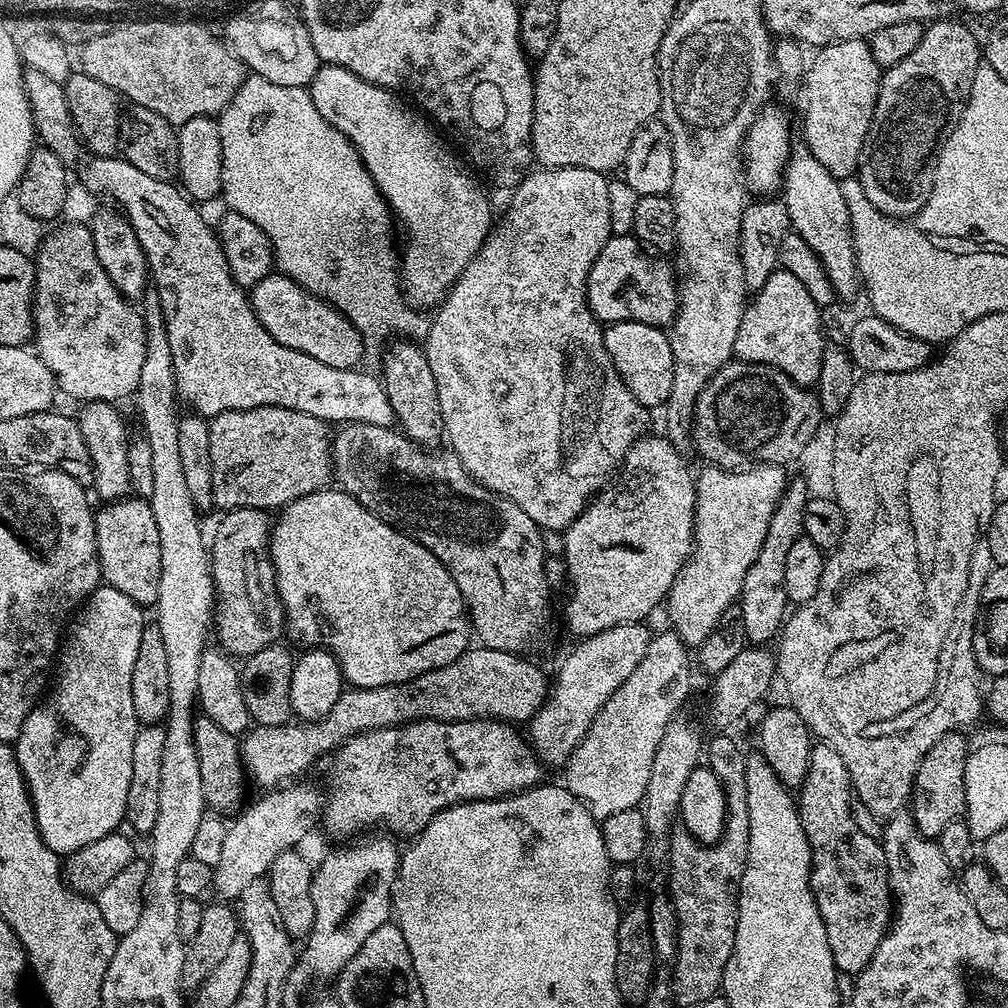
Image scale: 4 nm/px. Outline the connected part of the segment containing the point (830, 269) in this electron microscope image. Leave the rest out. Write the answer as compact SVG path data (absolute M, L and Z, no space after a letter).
M803 142L793 143L784 168L782 199L788 208L788 219L794 232L806 240L821 260L833 290L841 301L848 300L858 288L856 248L852 245L850 214L842 198L840 180L831 176Z

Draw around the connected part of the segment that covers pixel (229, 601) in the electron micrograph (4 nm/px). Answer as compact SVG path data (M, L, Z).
M229 508L223 513L224 516L216 524L216 533L210 536L210 563L212 565L212 585L216 587L216 599L214 601L214 636L218 639L219 647L223 648L233 658L247 658L258 654L266 646L277 643L286 632L286 621L284 619L284 607L280 601L280 595L276 593L276 567L272 565L270 555L270 516L267 511L259 508Z

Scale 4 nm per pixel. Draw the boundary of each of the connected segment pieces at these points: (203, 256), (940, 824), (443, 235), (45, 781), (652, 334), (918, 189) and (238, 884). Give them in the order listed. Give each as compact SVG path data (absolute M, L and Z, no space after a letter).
M92 154L89 157L89 160L80 168L80 180L84 183L86 191L93 192L96 196L109 196L112 199L109 201L124 213L124 216L130 222L130 226L134 226L134 234L142 246L144 257L148 263L151 283L154 285L154 290L160 299L162 314L166 318L166 334L170 338L170 354L172 355L172 369L176 379L176 395L183 403L185 400L192 407L189 409L195 415L211 418L223 412L241 412L251 408L261 408L261 406L278 406L286 410L298 410L302 414L310 414L319 420L327 420L329 425L332 426L369 424L370 426L382 426L383 428L393 427L396 415L390 406L390 398L386 398L383 383L377 377L375 380L370 373L360 372L359 367L339 368L338 366L326 366L326 362L318 362L318 358L310 358L310 354L306 354L302 350L290 350L290 346L282 346L282 342L274 342L274 338L270 338L270 330L266 330L262 326L262 322L258 322L258 318L254 314L249 293L240 288L238 282L234 282L234 278L230 274L230 266L226 266L226 256L222 254L220 237L214 231L213 225L211 228L204 221L203 214L196 209L199 207L173 181L150 178L150 174L138 170L138 166L134 166L129 160L125 160L116 154L107 156Z
M963 731L947 732L922 758L916 771L916 783L912 786L910 797L910 814L918 826L918 830L929 838L939 838L942 830L950 826L950 822L961 819L965 815L966 789L963 778L966 773L966 762L970 744Z
M324 64L319 68L312 79L310 91L312 105L318 106L318 114L322 114L322 118L338 129L358 150L370 178L383 194L395 219L404 223L408 241L404 248L402 244L402 267L398 272L403 299L409 300L412 303L409 305L416 310L435 309L448 295L462 270L470 266L474 254L478 254L484 239L494 227L492 204L487 194L480 189L474 177L467 176L456 165L455 158L436 137L437 129L419 111L409 107L397 93L374 86L358 78L358 74L350 74L350 70L333 64Z
M97 586L85 599L63 637L58 649L60 677L52 693L50 688L30 710L14 742L18 766L32 795L38 830L46 846L61 858L67 858L74 850L82 850L82 846L90 846L90 842L98 842L98 838L106 838L106 834L117 831L125 823L126 794L130 794L134 738L138 727L130 682L134 678L134 662L138 658L138 645L146 626L144 612L145 609L132 598L126 598L122 590Z
M623 320L604 328L606 354L618 370L622 382L638 398L643 408L663 409L670 398L670 386L674 386L674 354L670 350L669 333L646 322Z
M941 18L935 22L929 23L922 34L922 42L918 42L918 46L906 58L902 58L902 62L898 62L898 66L890 66L883 69L880 78L880 89L878 90L878 102L874 106L874 114L870 122L870 130L866 134L866 142L862 146L862 154L860 155L860 167L858 169L858 179L862 182L862 190L866 194L866 198L870 203L881 212L886 218L894 220L903 220L914 215L918 210L922 210L922 206L926 206L926 202L930 198L930 190L934 186L934 174L936 173L936 157L939 153L941 143L944 137L948 136L954 126L958 126L960 115L964 113L964 106L968 102L970 94L970 86L974 86L974 74L982 67L982 44L976 36L964 24L955 24L949 18Z
M292 782L287 786L277 787L275 790L268 790L263 793L261 800L256 800L252 805L249 803L243 809L244 816L237 815L236 821L228 824L228 833L225 841L222 842L222 855L218 857L218 862L212 870L212 888L217 892L219 899L224 902L239 901L242 890L250 886L250 882L267 877L270 866L278 854L289 851L293 846L300 846L308 836L308 831L312 827L317 827L322 816L322 792L316 788L311 788L304 782Z

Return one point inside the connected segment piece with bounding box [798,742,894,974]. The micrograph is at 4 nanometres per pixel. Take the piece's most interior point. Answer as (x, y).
(850, 884)

